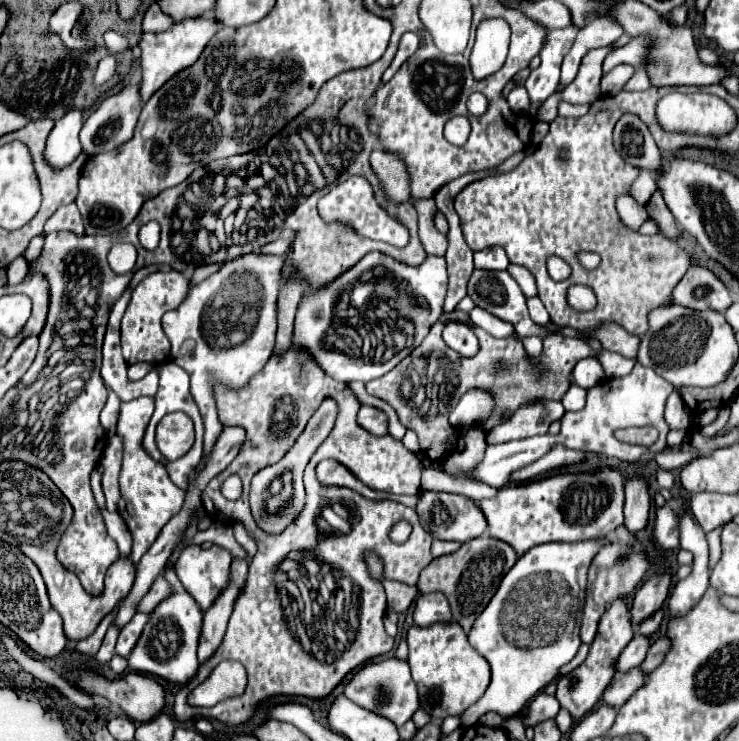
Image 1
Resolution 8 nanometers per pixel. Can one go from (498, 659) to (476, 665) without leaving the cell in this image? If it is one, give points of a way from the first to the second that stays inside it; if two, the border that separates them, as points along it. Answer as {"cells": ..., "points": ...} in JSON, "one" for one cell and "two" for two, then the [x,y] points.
{"cells":"two","points":[[472,705],[483,696],[485,690],[489,687],[491,669],[483,655],[479,654],[471,646],[468,633]]}

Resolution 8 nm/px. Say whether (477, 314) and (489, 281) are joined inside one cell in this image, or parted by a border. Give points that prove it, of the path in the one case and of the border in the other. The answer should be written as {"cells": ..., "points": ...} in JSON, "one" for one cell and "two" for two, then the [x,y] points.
{"cells":"two","points":[[476,305],[479,308],[483,308],[483,310],[487,310],[493,316],[497,316],[497,318],[512,324],[514,331]]}

